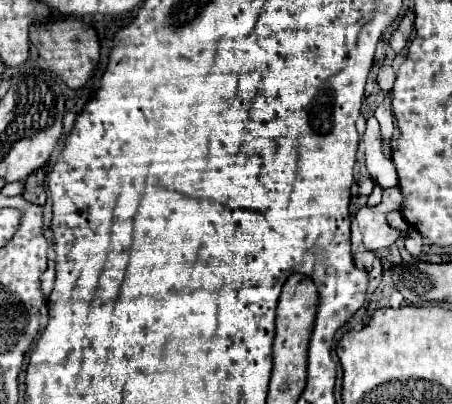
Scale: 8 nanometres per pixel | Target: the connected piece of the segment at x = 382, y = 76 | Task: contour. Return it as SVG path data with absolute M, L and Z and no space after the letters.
M382 66L380 68L380 72L378 72L378 86L384 92L392 90L392 86L394 86L394 70L392 70L392 66Z

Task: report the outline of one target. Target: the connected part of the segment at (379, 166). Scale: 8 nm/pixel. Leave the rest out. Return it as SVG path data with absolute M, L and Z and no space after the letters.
M368 118L366 122L366 132L362 136L364 146L366 146L366 168L376 184L382 188L392 188L398 184L396 168L392 160L384 158L382 154L382 140L380 140L380 126L376 118Z

